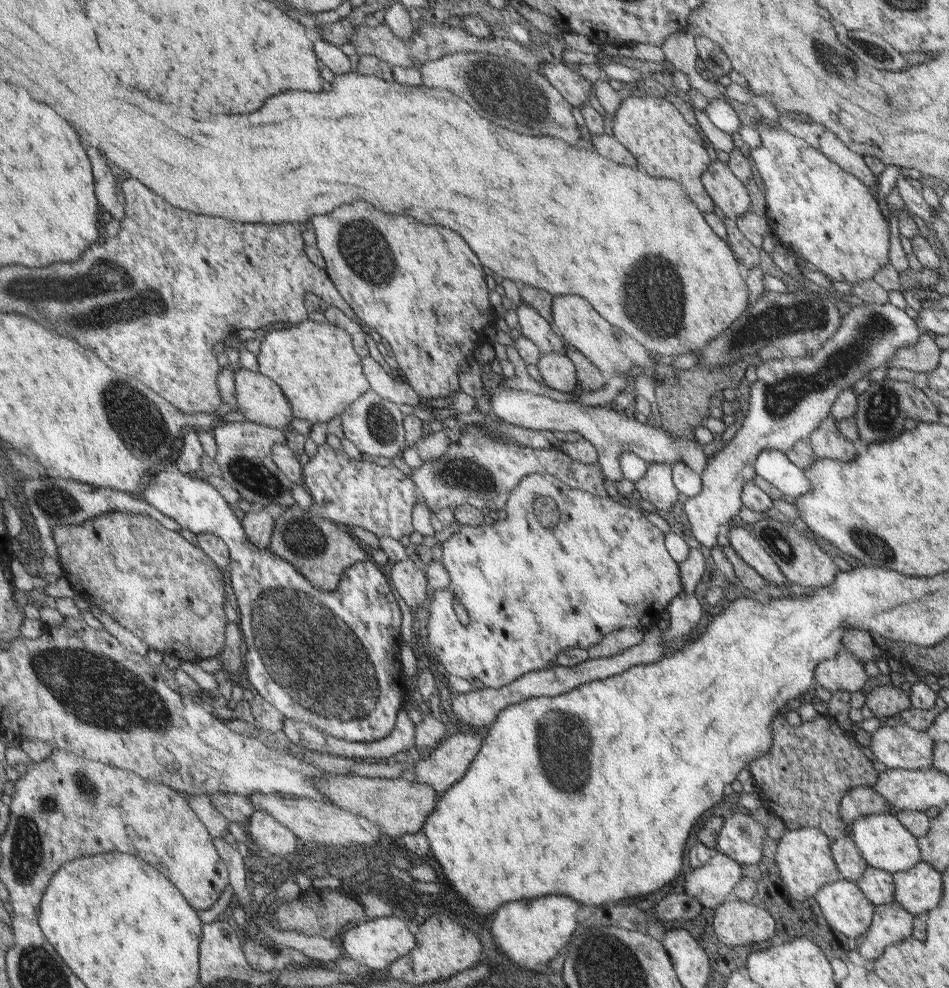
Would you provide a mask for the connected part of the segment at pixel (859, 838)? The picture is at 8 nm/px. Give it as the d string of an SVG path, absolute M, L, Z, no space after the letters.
M883 812L881 814L860 817L857 821L853 822L850 836L852 837L855 846L858 848L858 851L861 853L863 860L867 865L874 869L879 869L894 875L899 871L909 871L920 862L921 853L918 849L917 839L912 834L909 834L909 832L899 824L897 817L891 814L891 812Z

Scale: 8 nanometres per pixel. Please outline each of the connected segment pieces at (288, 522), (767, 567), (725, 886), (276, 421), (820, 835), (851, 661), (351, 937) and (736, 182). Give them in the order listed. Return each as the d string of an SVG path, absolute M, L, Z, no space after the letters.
M299 505L276 512L275 532L273 532L270 550L280 559L291 563L317 590L330 593L338 589L338 584L347 570L370 559L369 552L363 550L361 542L353 538L345 526L337 526L335 521L313 508Z
M739 526L729 527L725 532L730 547L737 553L737 556L751 566L761 578L764 578L765 582L769 585L787 584L786 578L774 559L759 544L759 541L755 542L753 535Z
M715 852L703 866L692 869L680 880L680 891L695 899L701 908L715 910L739 882L739 876L739 863Z
M235 367L238 409L245 420L266 427L285 430L294 417L290 400L286 393L271 377L265 376L260 370L251 372L249 369Z
M799 827L786 830L776 841L774 861L779 870L779 878L793 900L813 897L824 884L834 883L842 878L835 870L835 860L831 856L831 844L835 842L826 833L815 827Z
M846 650L839 652L839 660L823 662L823 668L819 668L817 676L817 684L830 693L839 690L849 693L860 691L868 678L855 656Z
M381 917L363 921L363 924L355 925L344 936L343 948L346 955L353 959L355 963L364 964L374 972L379 970L389 970L391 963L409 955L415 948L416 940L413 940L413 934L407 930L405 922L394 917Z
M718 159L711 161L710 166L702 172L701 181L710 199L728 219L734 221L750 210L745 185L729 170L727 164Z

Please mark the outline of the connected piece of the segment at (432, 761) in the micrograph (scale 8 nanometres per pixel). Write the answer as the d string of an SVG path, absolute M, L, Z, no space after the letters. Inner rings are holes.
M479 732L471 736L461 736L463 740L455 740L454 734L446 737L415 764L414 780L434 789L439 797L466 774L474 756L480 750Z

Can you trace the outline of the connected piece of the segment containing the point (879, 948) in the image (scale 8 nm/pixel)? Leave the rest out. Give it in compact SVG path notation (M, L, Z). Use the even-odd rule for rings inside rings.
M894 900L879 906L873 914L873 922L865 934L857 939L855 948L859 954L873 962L883 954L885 946L897 944L911 934L913 917Z

